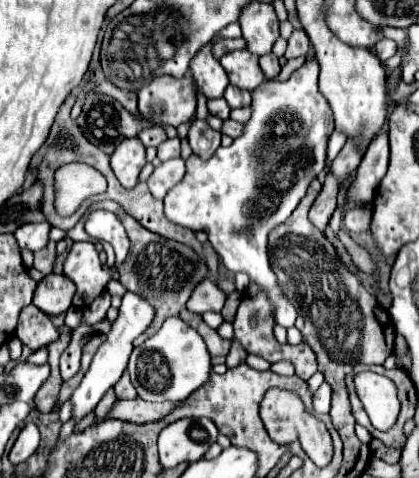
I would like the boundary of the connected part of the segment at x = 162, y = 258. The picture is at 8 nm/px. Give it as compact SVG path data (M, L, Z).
M100 201L98 203L102 209L110 209L112 213L116 213L116 217L122 221L130 241L132 241L132 259L130 259L130 270L127 270L126 277L120 277L119 281L126 287L126 291L132 291L132 293L138 293L142 299L148 299L148 303L154 307L154 319L150 323L150 327L134 341L134 345L142 345L146 337L154 335L160 325L164 323L166 317L172 317L172 315L178 315L180 319L184 319L190 327L194 327L200 337L204 339L210 355L226 355L228 349L230 349L230 341L224 341L216 329L208 327L200 315L196 313L190 313L186 309L186 301L190 299L194 287L204 281L208 277L208 267L206 267L206 261L192 249L192 247L186 247L178 241L172 241L172 239L166 239L166 237L160 237L148 229L144 229L134 217L130 217L118 203L114 201Z

